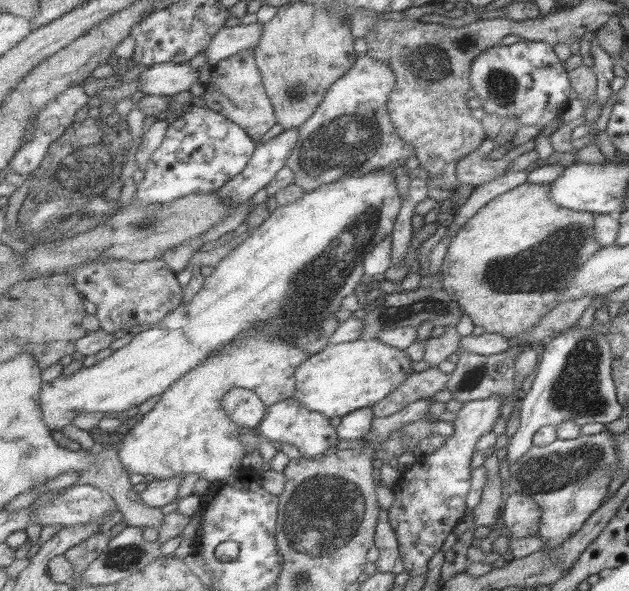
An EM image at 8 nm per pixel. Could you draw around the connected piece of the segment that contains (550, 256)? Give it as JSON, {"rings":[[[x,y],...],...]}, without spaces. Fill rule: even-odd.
{"rings":[[[522,183],[506,193],[498,195],[495,199],[486,202],[473,216],[470,216],[464,226],[462,226],[453,236],[451,237],[448,247],[446,247],[446,253],[441,265],[442,282],[440,288],[447,293],[462,309],[466,315],[472,320],[474,326],[480,326],[484,329],[484,332],[496,333],[501,337],[513,340],[517,335],[531,329],[536,326],[536,323],[546,314],[546,312],[552,309],[552,305],[558,303],[552,303],[556,293],[562,292],[562,288],[566,286],[566,282],[574,276],[574,272],[578,272],[578,269],[582,267],[584,261],[588,260],[592,254],[600,250],[602,245],[596,243],[594,239],[594,213],[586,211],[572,211],[572,209],[564,209],[564,207],[558,207],[554,203],[549,201],[549,190],[548,184],[535,185],[530,183]],[[530,291],[536,291],[536,293],[550,293],[546,297],[546,301],[522,301],[522,293],[530,293]],[[510,295],[516,295],[516,301],[512,303],[510,301]]]}

